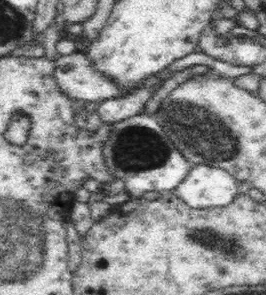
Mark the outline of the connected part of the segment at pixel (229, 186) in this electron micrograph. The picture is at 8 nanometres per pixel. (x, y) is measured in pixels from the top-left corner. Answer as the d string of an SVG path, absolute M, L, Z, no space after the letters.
M206 163L193 164L172 192L195 209L223 207L239 193L237 180L227 170Z

